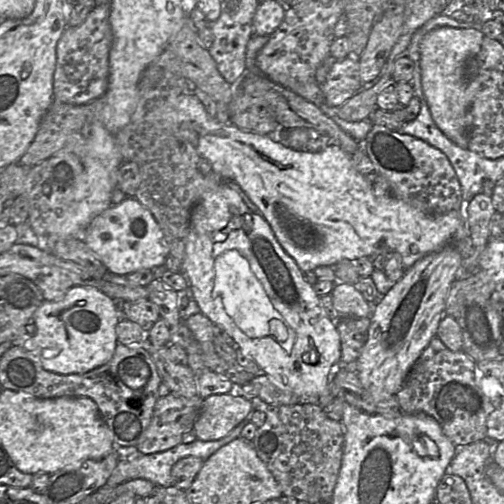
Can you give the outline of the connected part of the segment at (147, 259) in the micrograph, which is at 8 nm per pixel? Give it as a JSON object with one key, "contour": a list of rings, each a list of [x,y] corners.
{"contour":[[[131,196],[94,217],[86,229],[84,242],[109,272],[119,276],[156,268],[169,255],[169,247],[154,216]]]}

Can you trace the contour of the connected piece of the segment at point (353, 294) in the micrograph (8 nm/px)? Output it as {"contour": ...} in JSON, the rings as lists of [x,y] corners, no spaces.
{"contour":[[[338,281],[334,284],[331,297],[339,318],[371,316],[372,306],[365,300],[356,285]]]}

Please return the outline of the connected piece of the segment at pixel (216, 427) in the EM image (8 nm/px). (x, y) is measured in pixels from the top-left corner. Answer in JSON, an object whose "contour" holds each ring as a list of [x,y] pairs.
{"contour":[[[236,390],[227,394],[211,395],[203,399],[193,430],[201,441],[220,440],[248,418],[253,404]]]}

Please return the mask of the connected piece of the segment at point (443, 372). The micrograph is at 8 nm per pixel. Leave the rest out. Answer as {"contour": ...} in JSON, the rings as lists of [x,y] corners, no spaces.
{"contour":[[[436,335],[410,369],[396,398],[405,414],[424,413],[429,415],[439,423],[443,433],[455,446],[467,445],[487,439],[486,421],[494,410],[492,402],[479,386],[479,378],[480,373],[475,361],[463,351],[451,351]]]}

